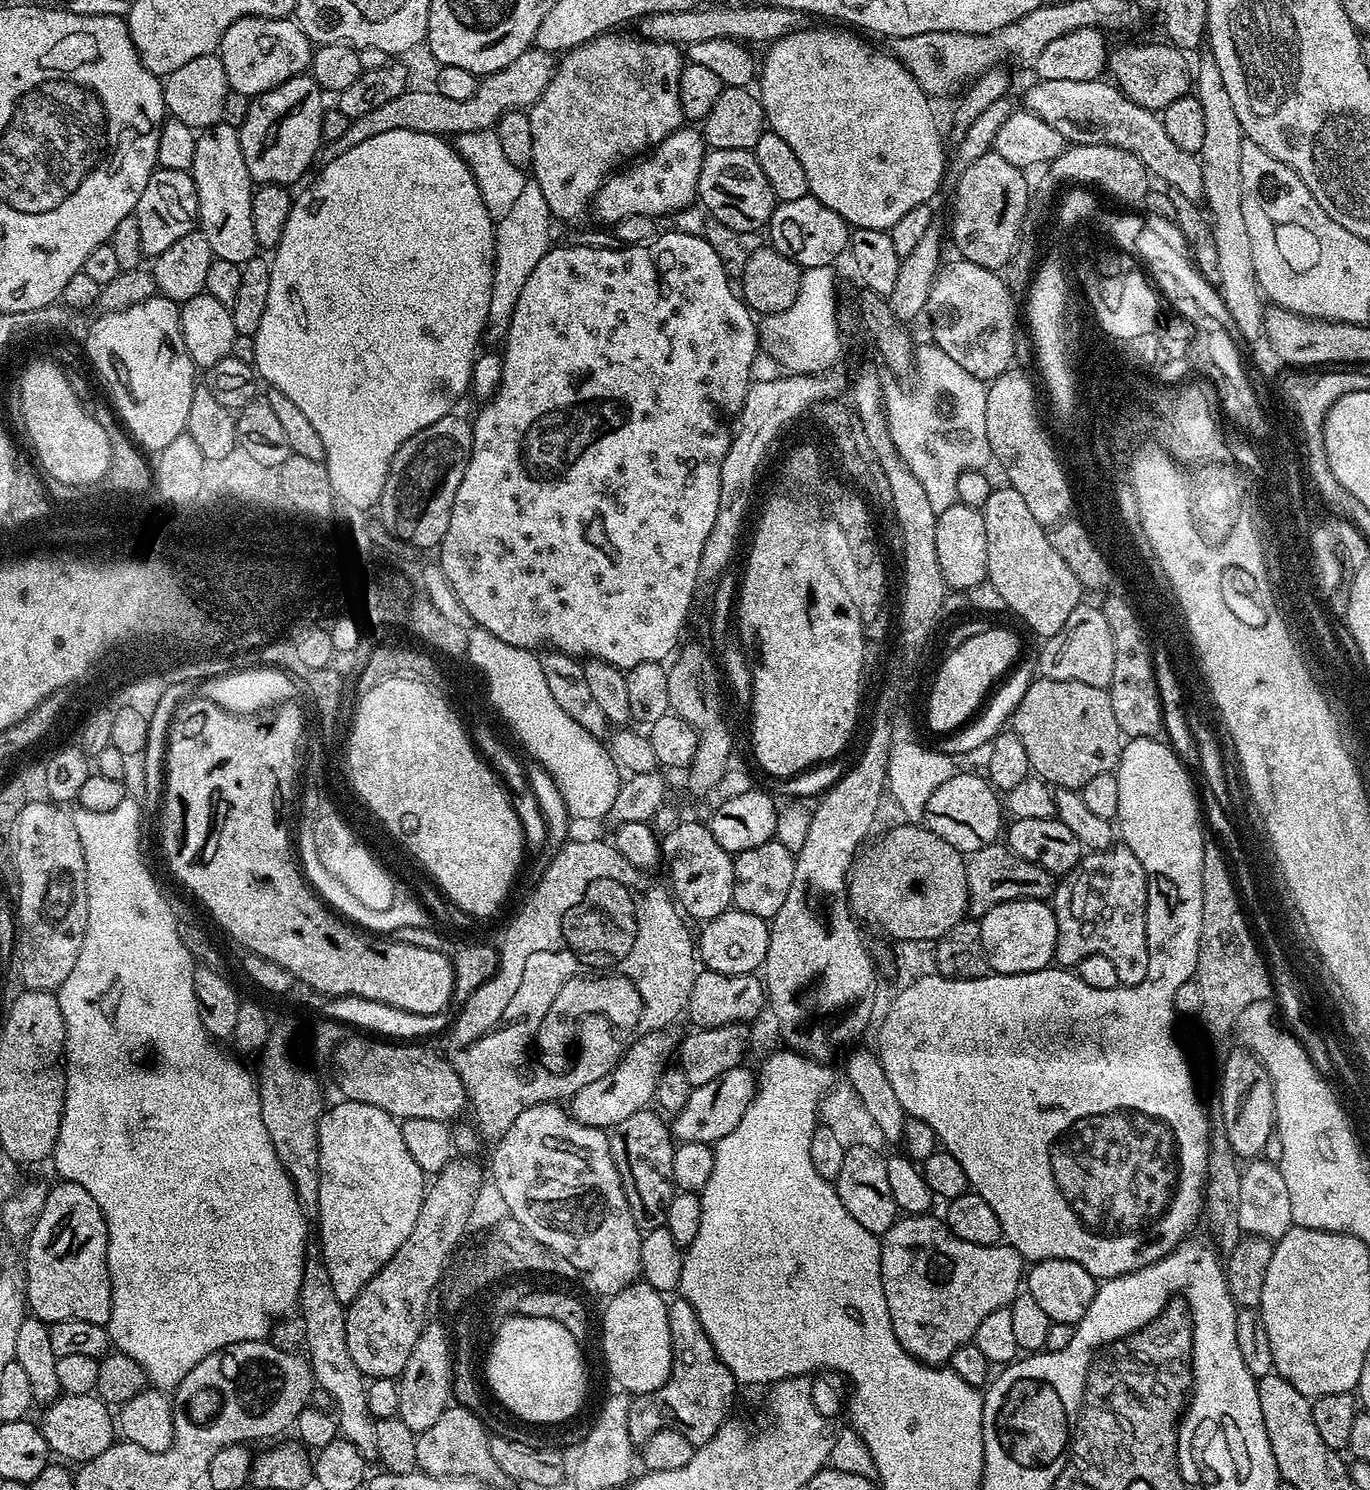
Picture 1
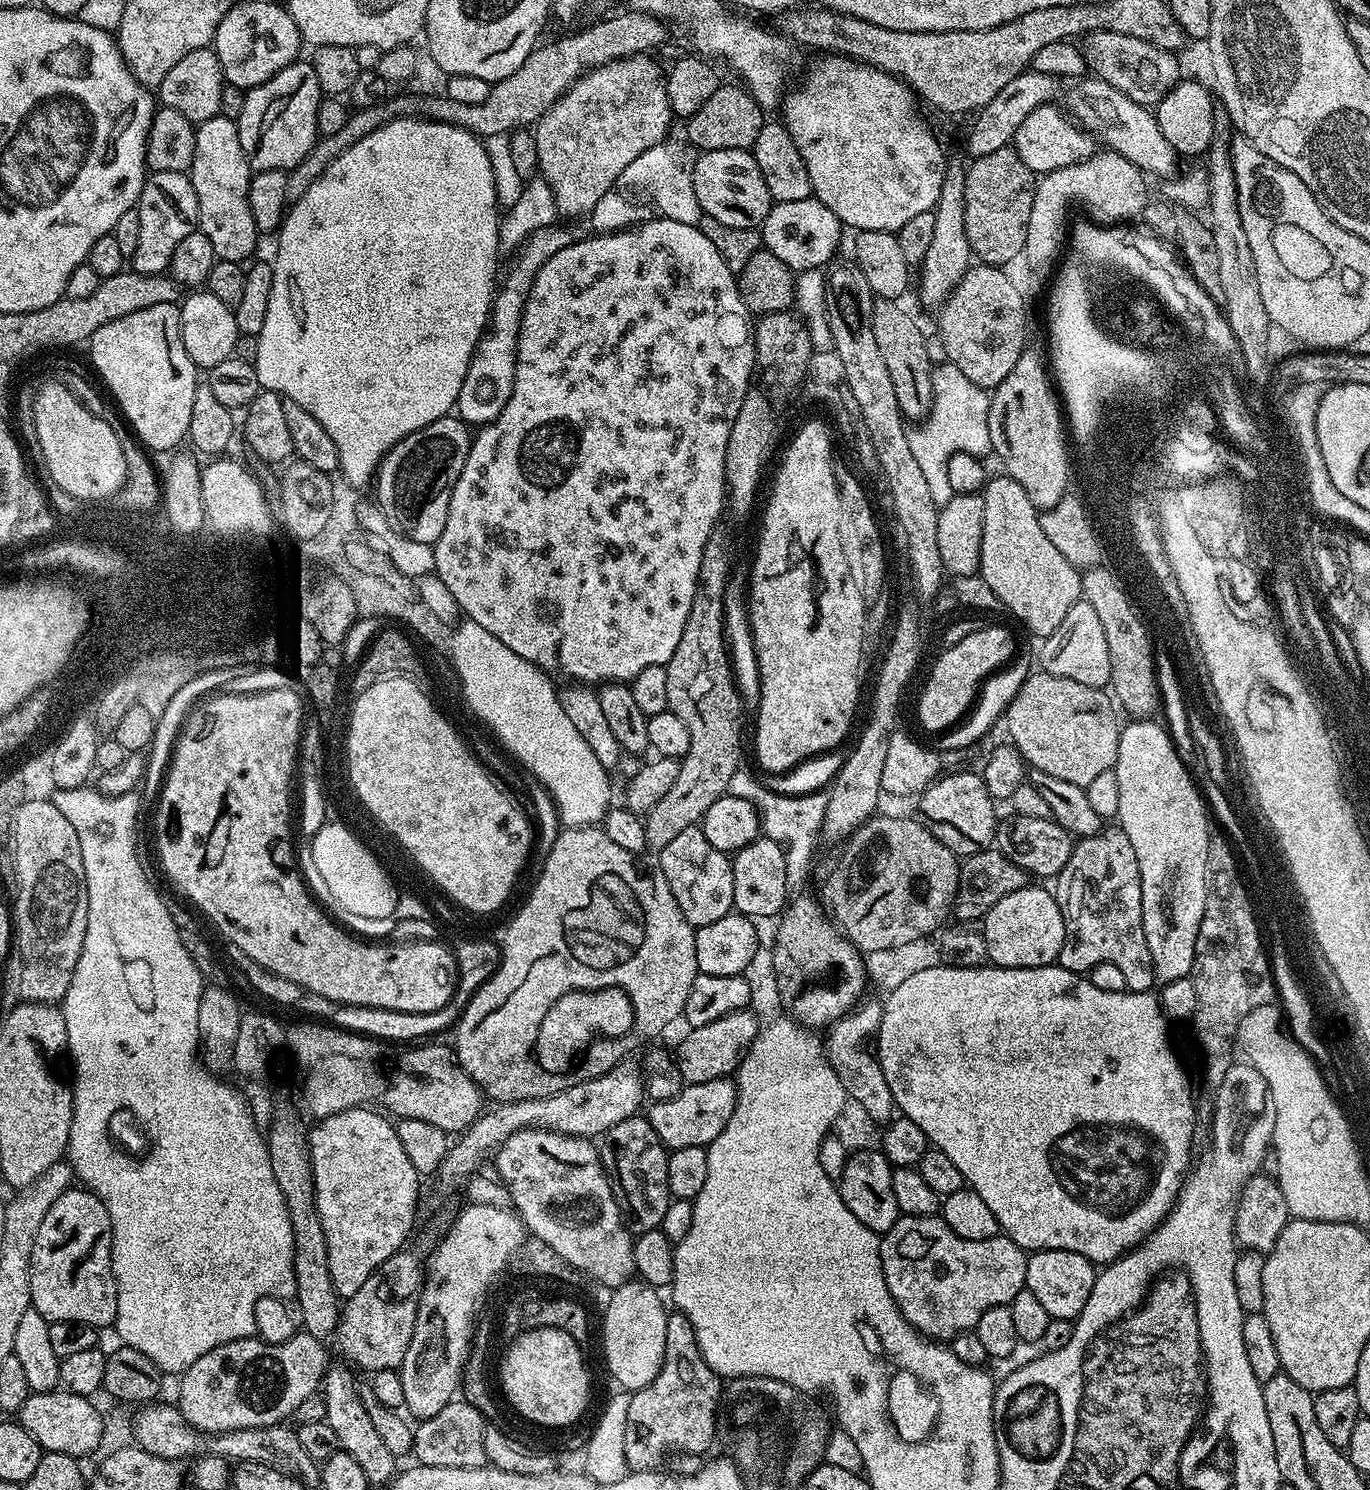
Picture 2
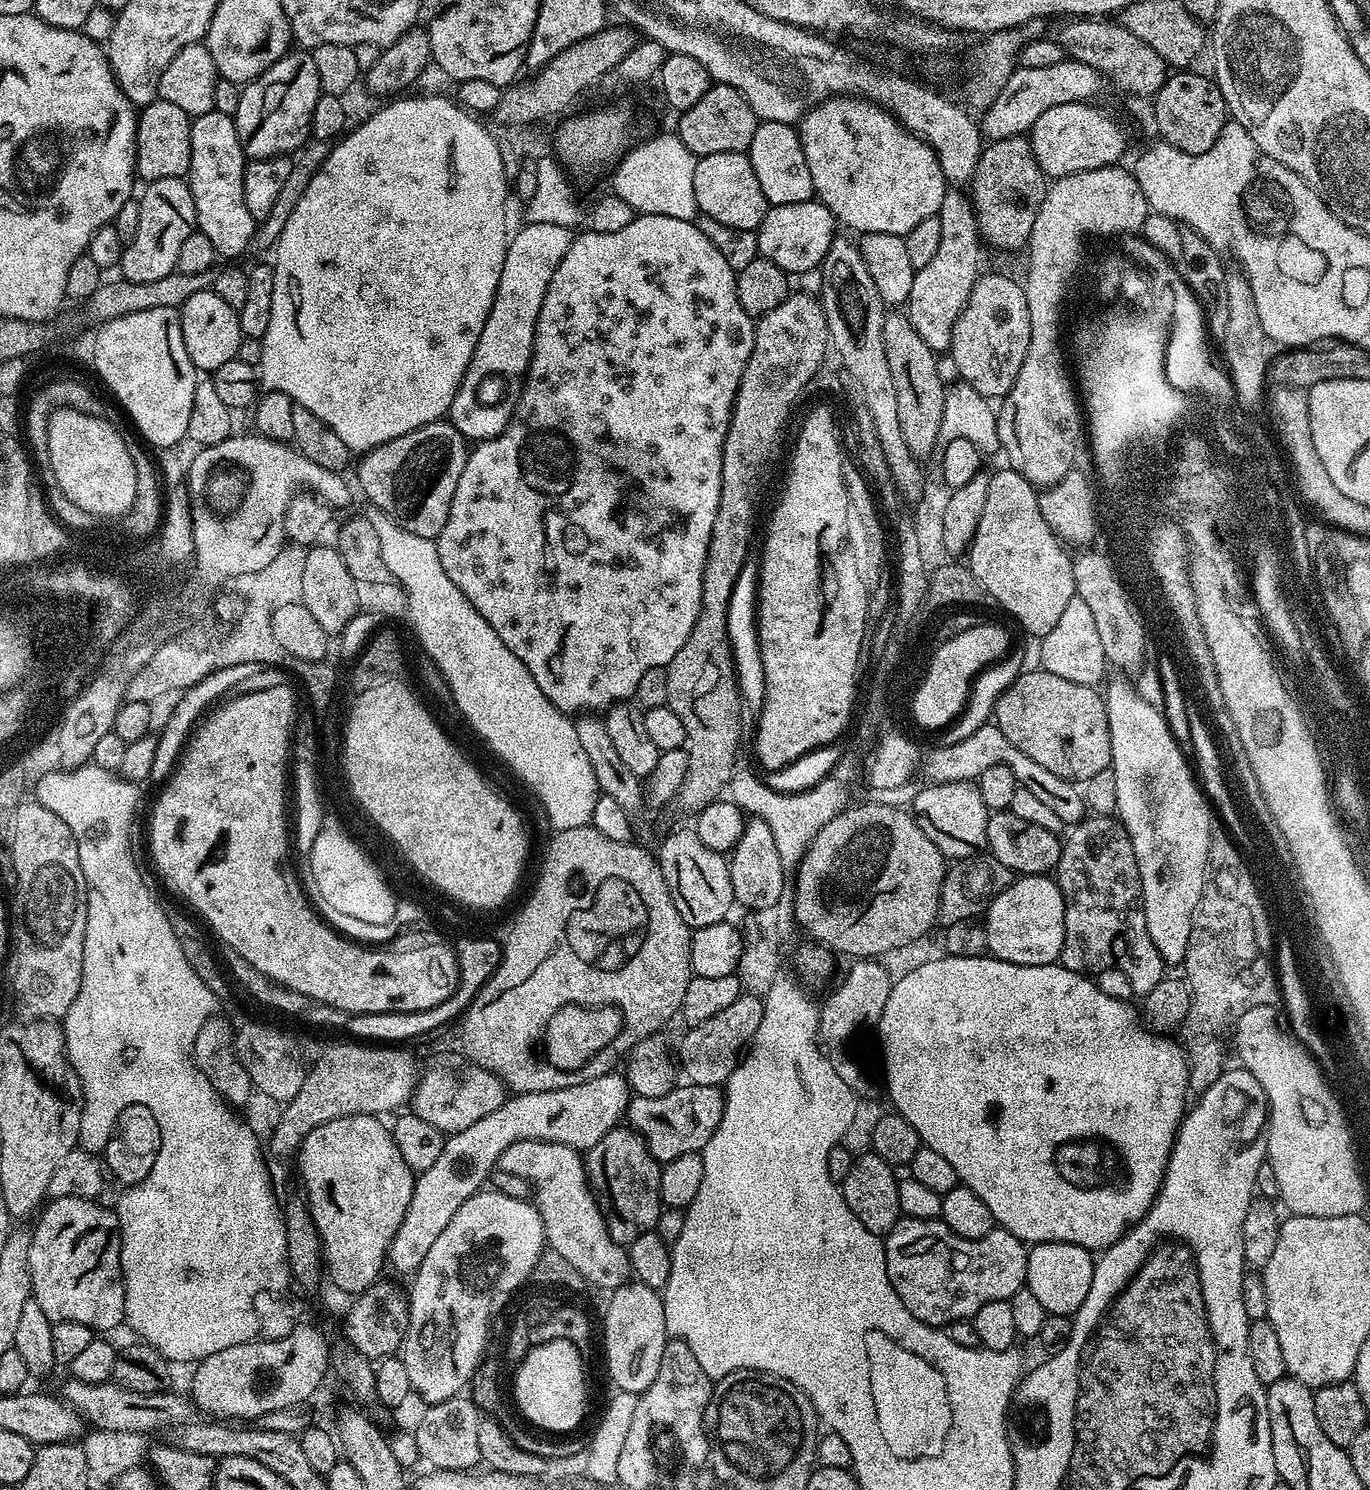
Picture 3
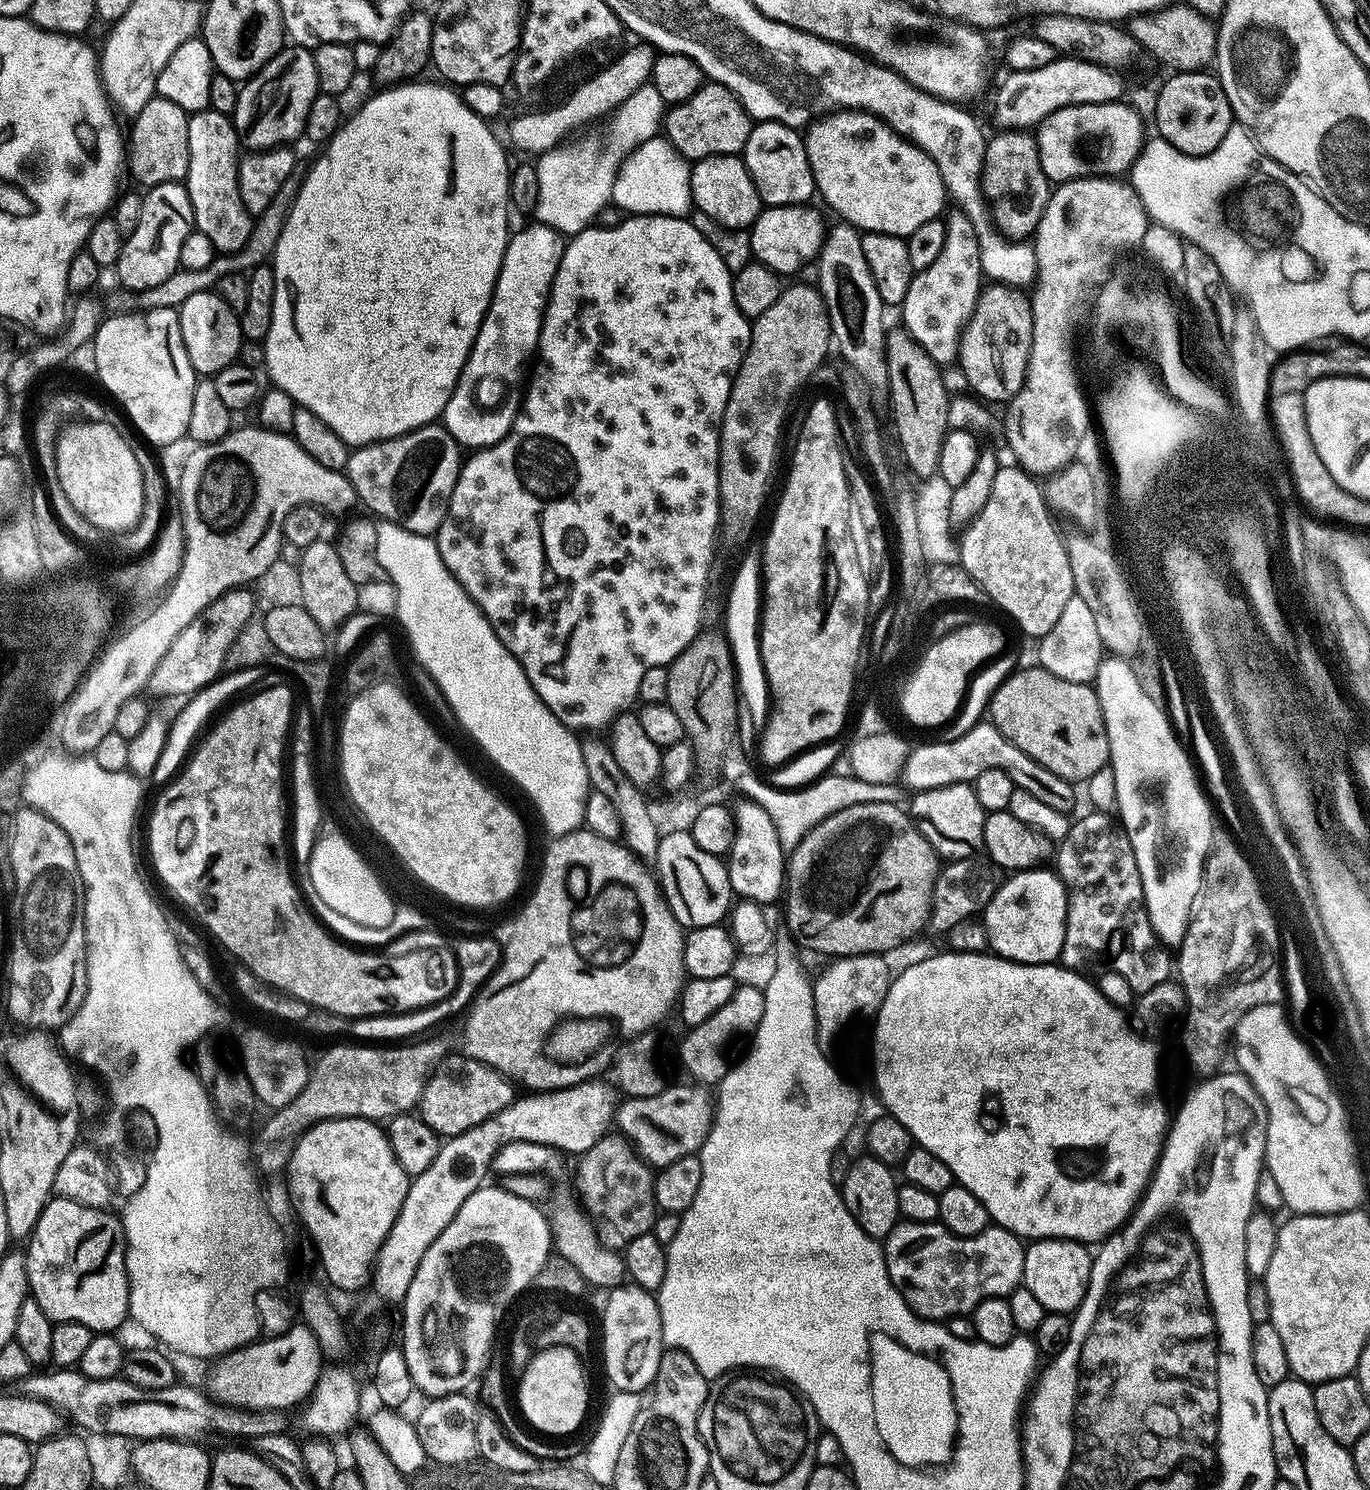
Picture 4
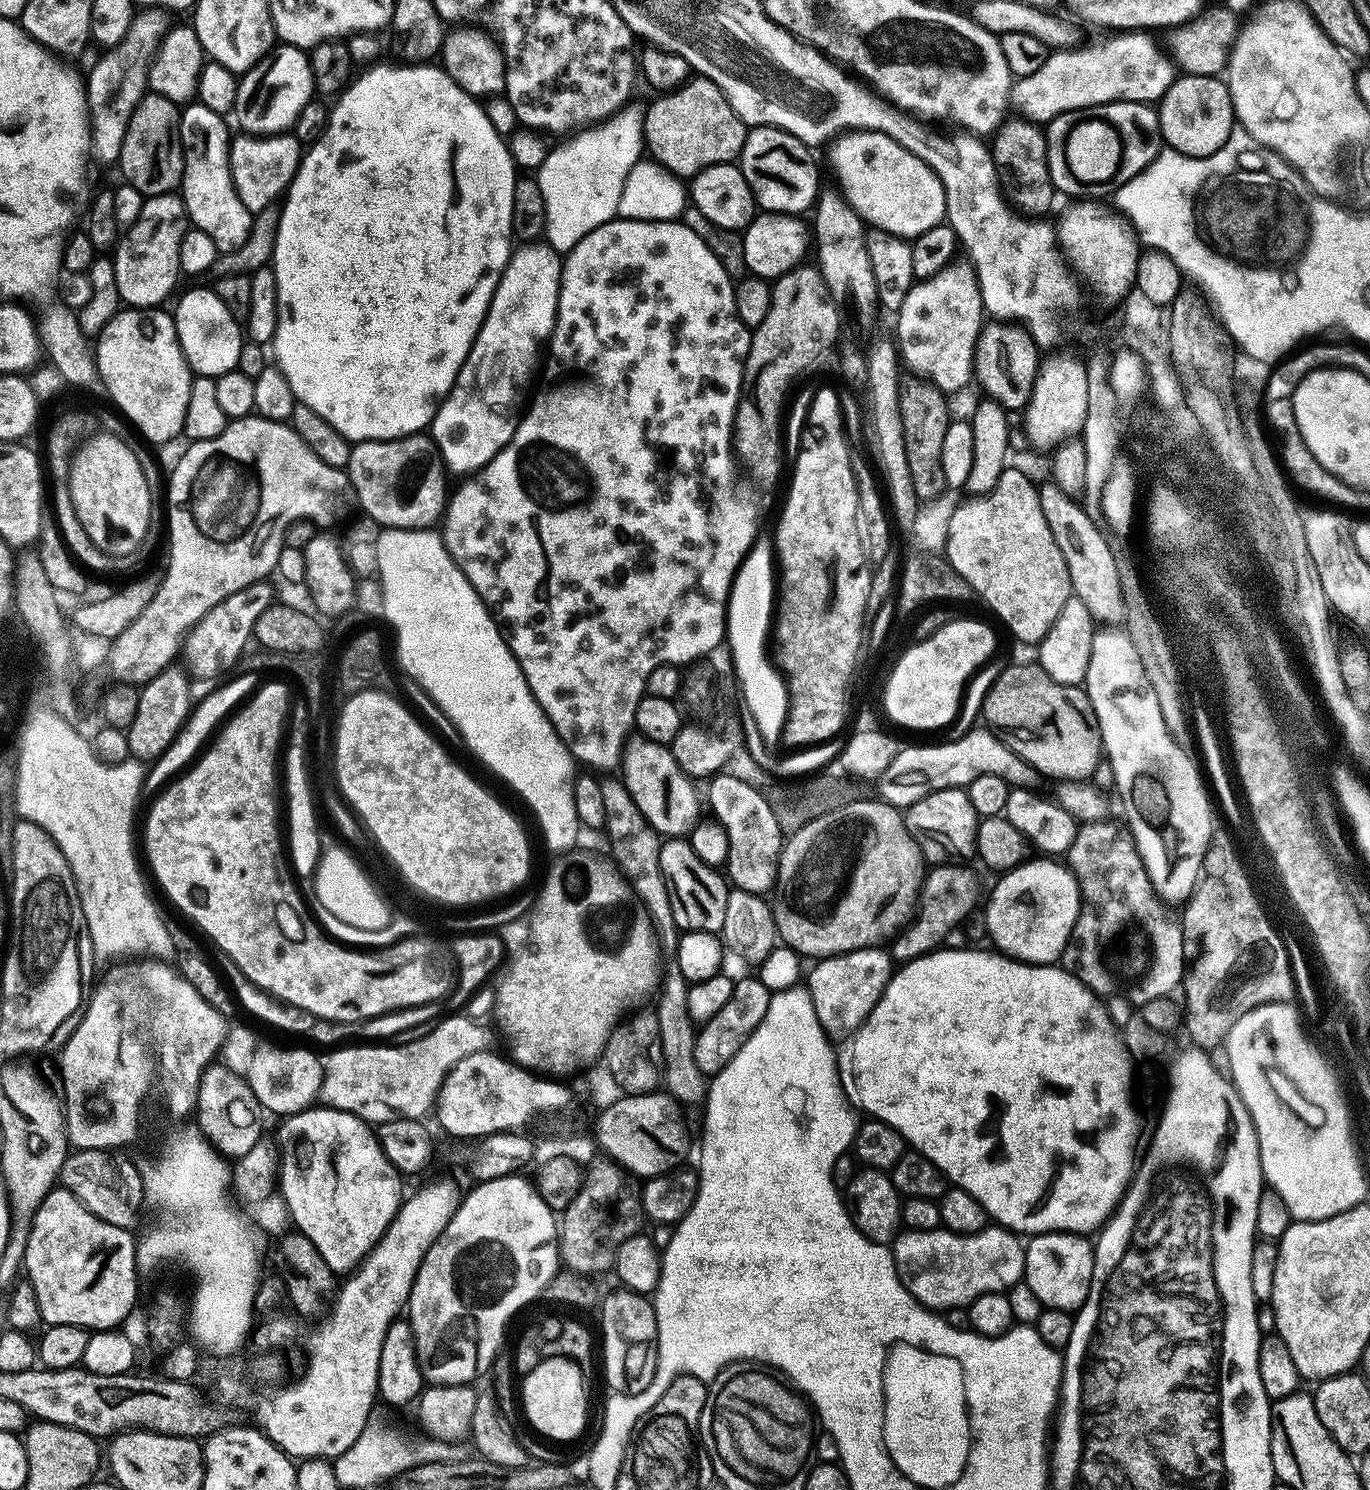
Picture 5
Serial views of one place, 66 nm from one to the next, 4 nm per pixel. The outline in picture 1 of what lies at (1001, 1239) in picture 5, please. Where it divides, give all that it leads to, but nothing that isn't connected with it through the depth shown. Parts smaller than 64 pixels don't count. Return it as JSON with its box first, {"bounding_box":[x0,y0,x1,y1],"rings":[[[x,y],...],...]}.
{"bounding_box":[880,1214,1022,1366],"rings":[[[932,1214],[905,1215],[897,1219],[880,1237],[880,1269],[882,1290],[886,1294],[886,1306],[898,1342],[921,1364],[944,1366],[962,1345],[975,1337],[986,1314],[994,1314],[994,1310],[1011,1305],[1022,1288],[1022,1257],[1007,1242],[994,1246],[962,1242],[943,1219],[935,1220],[934,1217]]]}

